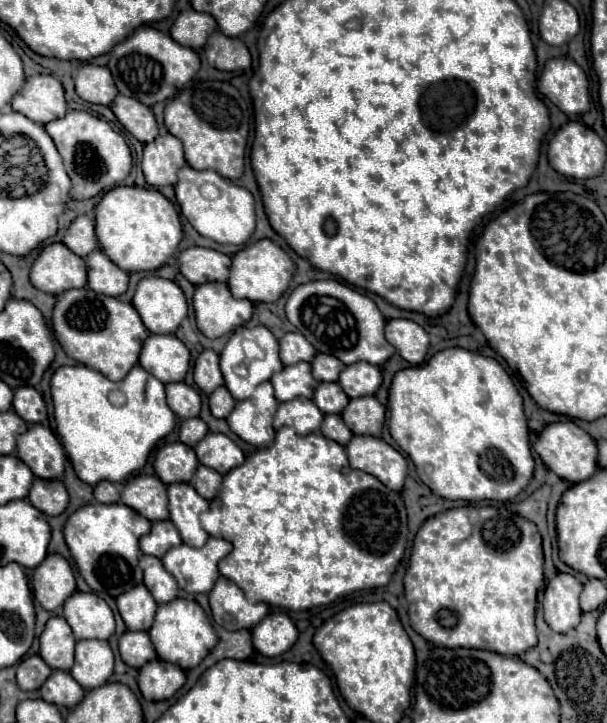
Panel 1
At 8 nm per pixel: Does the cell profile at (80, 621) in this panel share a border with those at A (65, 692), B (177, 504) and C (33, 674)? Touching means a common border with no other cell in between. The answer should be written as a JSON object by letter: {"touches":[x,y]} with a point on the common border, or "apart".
{"A":"apart","B":"apart","C":"apart"}

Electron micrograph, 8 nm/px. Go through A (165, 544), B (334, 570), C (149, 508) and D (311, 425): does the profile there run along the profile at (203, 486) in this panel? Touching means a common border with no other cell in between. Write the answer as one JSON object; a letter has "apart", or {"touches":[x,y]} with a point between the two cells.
{"A":"apart","B":{"touches":[219,488]},"C":"apart","D":"apart"}

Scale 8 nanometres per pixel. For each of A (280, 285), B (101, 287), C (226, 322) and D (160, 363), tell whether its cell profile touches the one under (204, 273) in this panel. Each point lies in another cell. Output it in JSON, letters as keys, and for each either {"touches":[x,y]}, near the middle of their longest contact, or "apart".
{"A":{"touches":[229,270]},"B":"apart","C":{"touches":[211,281]},"D":"apart"}

